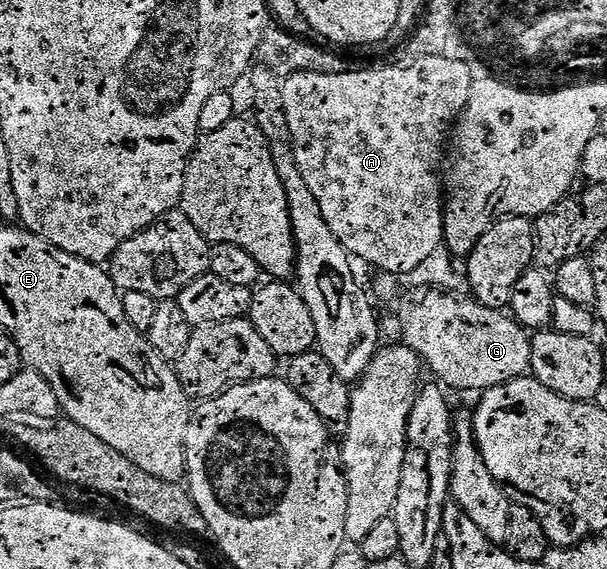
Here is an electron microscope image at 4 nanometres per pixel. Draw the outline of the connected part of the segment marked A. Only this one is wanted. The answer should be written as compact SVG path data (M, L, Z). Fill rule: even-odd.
M441 55L415 56L411 60L412 62L407 62L404 66L379 66L376 70L358 68L345 75L318 75L317 72L299 71L295 75L282 79L285 112L289 116L291 150L295 154L297 168L301 168L301 176L305 176L309 188L313 188L313 196L317 196L317 204L321 204L321 216L325 216L329 228L333 228L333 236L341 240L348 254L356 259L364 258L369 265L384 270L382 273L387 276L396 276L395 274L410 276L415 268L420 267L434 251L444 245L445 186L441 181L441 171L445 166L445 147L448 145L453 127L459 121L459 115L467 107L473 81L471 66L461 60L446 59Z

